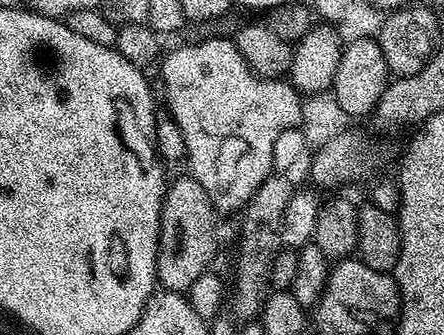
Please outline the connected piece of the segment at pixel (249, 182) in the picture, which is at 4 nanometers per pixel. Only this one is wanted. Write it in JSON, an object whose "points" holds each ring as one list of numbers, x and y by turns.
{"points":[[205,39,190,47,181,47,169,56,164,56,160,64,161,75,165,78,165,95,173,110,173,119,185,138,185,151,189,154,192,178,207,189,218,212,240,212,249,206,253,195,263,185,266,178,274,173,273,155,278,154,276,141,285,130,302,126,302,96,292,82,284,78,265,79,249,67,241,56,236,42,229,39]]}

